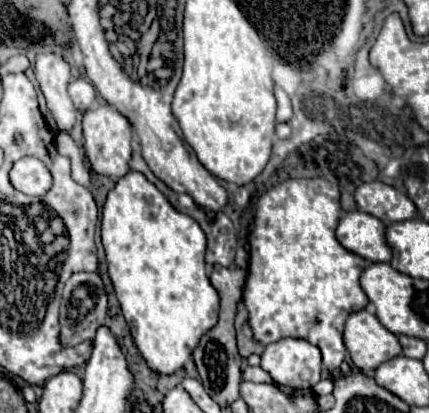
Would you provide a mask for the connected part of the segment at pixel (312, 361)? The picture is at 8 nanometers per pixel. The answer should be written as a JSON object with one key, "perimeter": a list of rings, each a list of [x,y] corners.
{"perimeter":[[[283,338],[265,346],[261,368],[279,386],[313,388],[321,380],[321,352],[307,340]]]}

